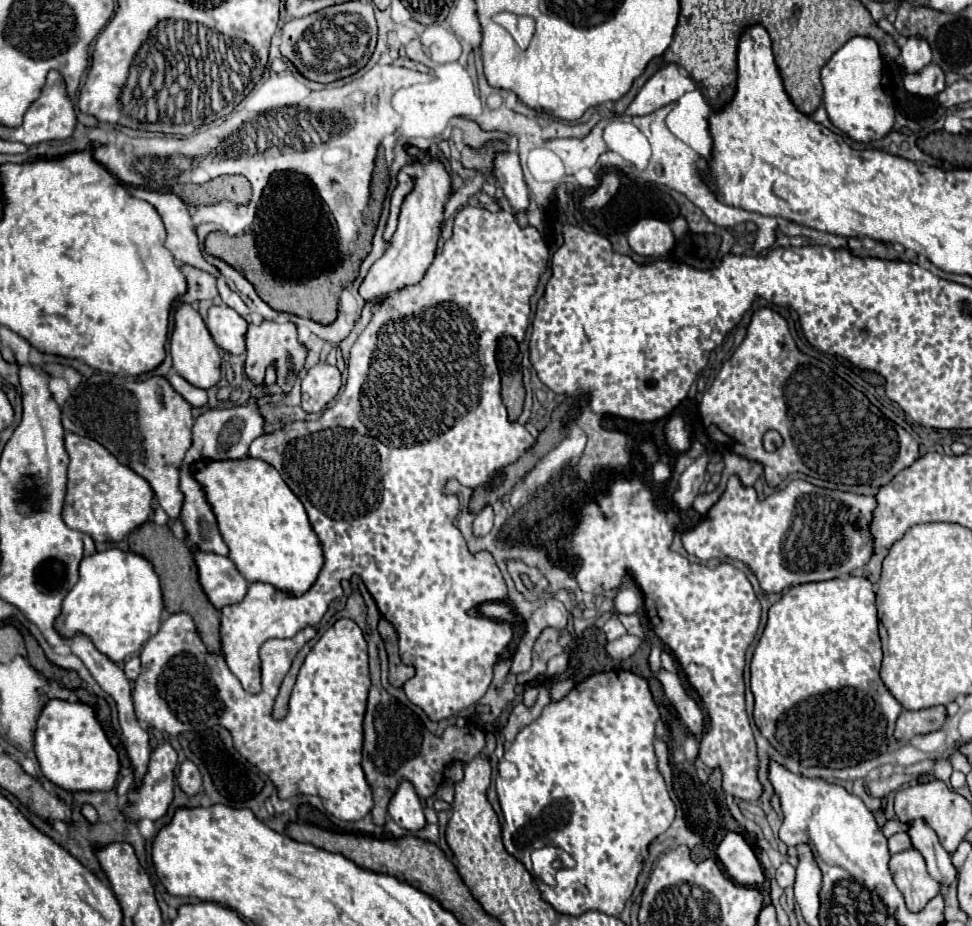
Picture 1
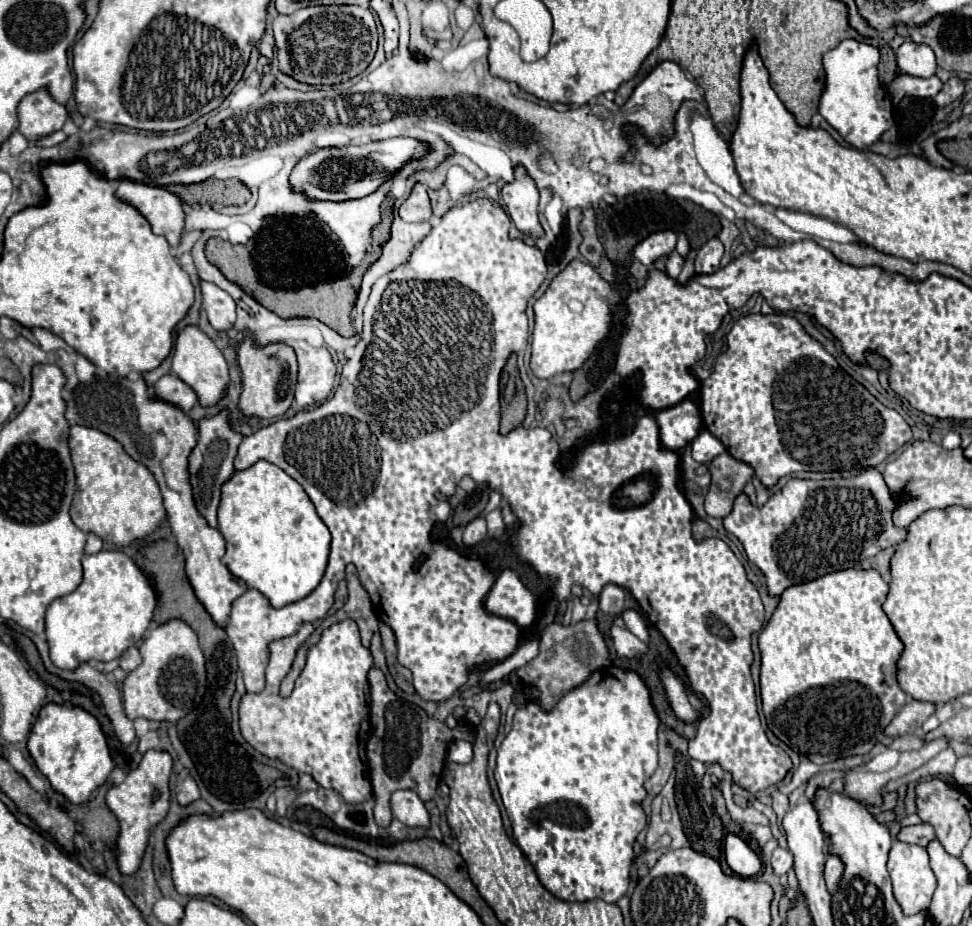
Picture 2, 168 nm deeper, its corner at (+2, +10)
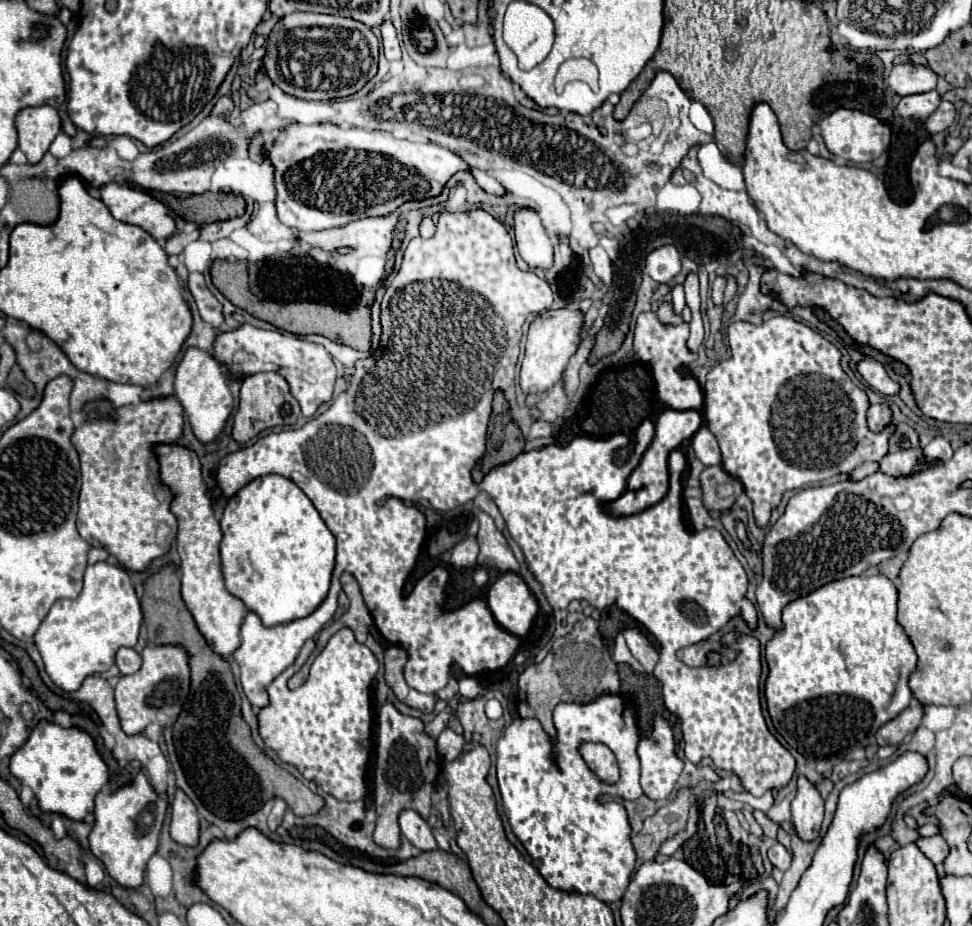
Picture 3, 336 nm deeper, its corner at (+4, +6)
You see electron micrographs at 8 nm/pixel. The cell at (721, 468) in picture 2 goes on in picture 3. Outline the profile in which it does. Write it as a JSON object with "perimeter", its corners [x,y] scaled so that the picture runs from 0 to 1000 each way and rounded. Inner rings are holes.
{"perimeter":[[[743,503],[724,505],[720,512],[722,521],[722,540],[728,551],[751,551],[757,538],[765,531],[763,521],[757,514],[751,514]]]}

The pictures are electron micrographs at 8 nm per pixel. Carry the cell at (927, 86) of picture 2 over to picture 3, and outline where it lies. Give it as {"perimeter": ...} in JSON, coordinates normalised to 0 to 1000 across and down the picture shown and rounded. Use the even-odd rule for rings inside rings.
{"perimeter":[[[963,97],[957,99],[949,99],[949,102],[936,102],[936,104],[928,104],[922,121],[928,127],[955,127],[967,112],[967,102]]]}

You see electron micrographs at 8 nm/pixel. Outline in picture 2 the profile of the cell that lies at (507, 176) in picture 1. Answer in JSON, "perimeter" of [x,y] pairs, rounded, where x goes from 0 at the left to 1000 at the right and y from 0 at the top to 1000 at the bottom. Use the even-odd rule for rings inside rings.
{"perimeter":[[[539,181],[529,184],[529,194],[516,203],[519,220],[529,244],[547,257],[558,257],[560,248],[553,238],[553,203]]]}

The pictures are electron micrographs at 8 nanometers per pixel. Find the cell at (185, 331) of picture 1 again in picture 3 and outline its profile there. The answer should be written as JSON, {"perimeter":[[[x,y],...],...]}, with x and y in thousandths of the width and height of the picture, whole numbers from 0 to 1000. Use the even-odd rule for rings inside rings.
{"perimeter":[[[202,374],[191,378],[189,387],[185,389],[185,393],[181,397],[179,428],[187,434],[191,447],[193,447],[193,454],[198,458],[198,464],[206,477],[222,475],[241,441],[241,430],[235,419],[235,410],[233,410],[228,395],[220,389],[218,382],[206,378]]]}

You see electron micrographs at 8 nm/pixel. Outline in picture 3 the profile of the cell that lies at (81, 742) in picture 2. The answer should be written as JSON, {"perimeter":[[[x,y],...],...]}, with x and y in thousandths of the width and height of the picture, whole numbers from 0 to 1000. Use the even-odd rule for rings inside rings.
{"perimeter":[[[41,778],[27,803],[14,812],[10,834],[33,851],[45,877],[60,877],[74,886],[84,886],[91,875],[97,875],[97,860],[111,844],[111,827],[95,795],[78,784],[64,786],[49,778]]]}

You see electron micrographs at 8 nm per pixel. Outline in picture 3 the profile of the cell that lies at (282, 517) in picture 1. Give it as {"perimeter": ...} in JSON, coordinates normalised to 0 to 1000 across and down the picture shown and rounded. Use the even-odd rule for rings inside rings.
{"perimeter":[[[274,512],[261,516],[241,536],[233,540],[233,549],[226,562],[228,568],[228,620],[237,641],[245,644],[255,659],[263,661],[274,676],[294,674],[309,665],[317,665],[335,646],[340,635],[340,622],[344,616],[344,590],[346,583],[335,570],[323,544],[317,536],[296,516],[288,512]]]}

